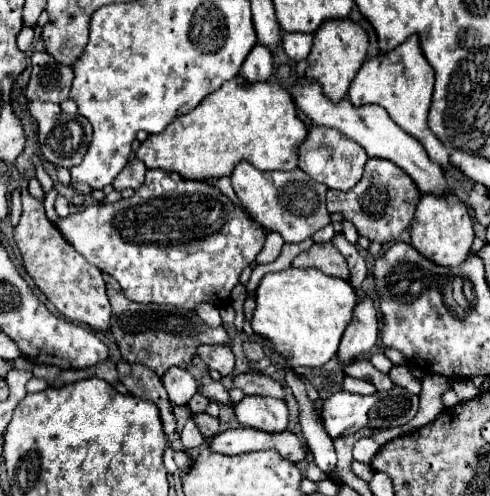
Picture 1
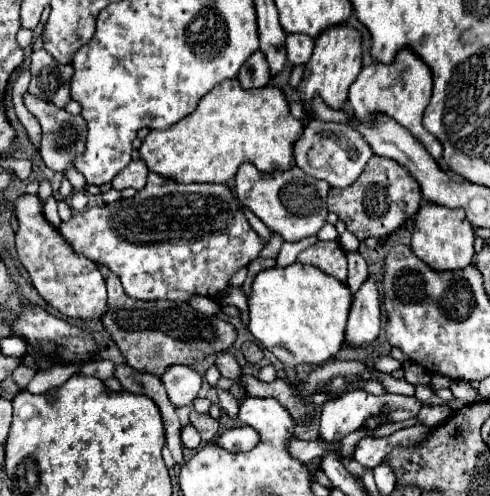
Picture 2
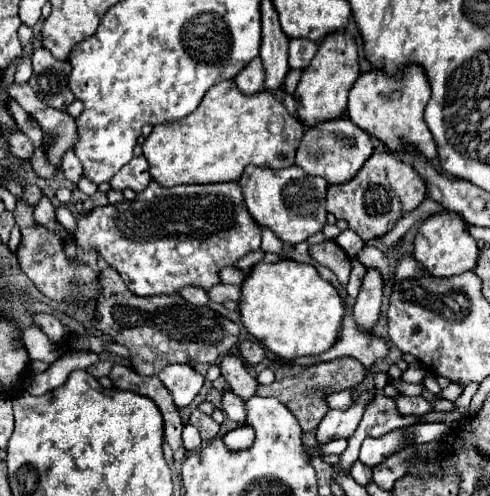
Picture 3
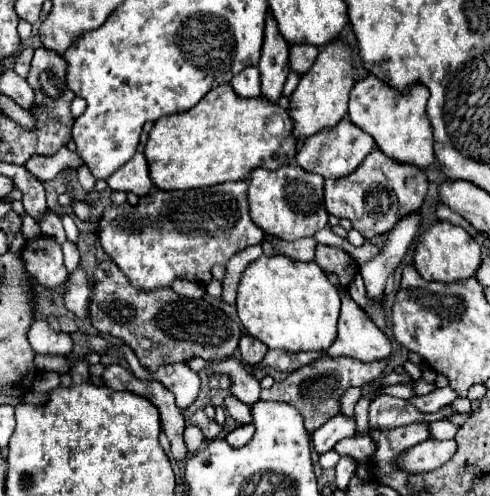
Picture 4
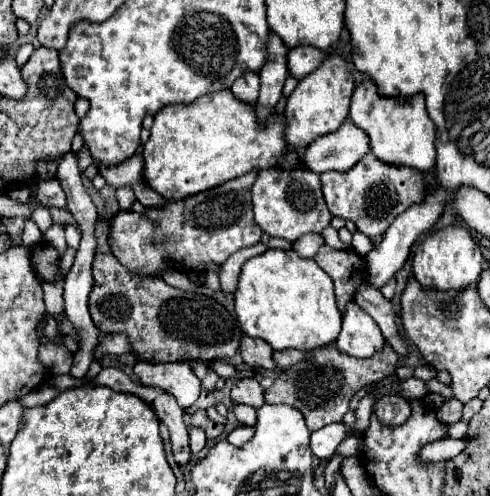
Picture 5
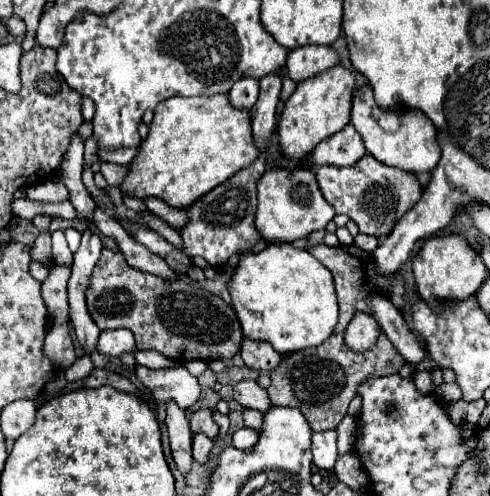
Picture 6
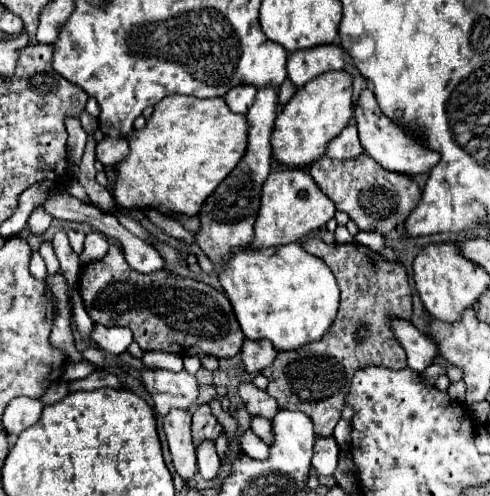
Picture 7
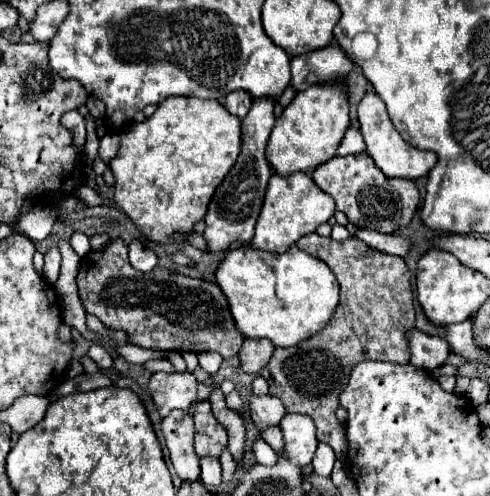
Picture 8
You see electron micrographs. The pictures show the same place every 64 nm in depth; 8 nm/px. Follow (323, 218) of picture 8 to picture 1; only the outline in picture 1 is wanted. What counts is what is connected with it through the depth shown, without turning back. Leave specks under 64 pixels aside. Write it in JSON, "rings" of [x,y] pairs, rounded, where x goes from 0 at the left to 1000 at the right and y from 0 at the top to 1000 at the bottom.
{"rings":[[[490,327],[478,339],[469,363],[502,427],[527,452],[535,452],[539,464],[567,468],[580,488],[616,488],[641,476],[657,456],[673,452],[673,431],[665,423],[669,375],[637,363],[612,339],[588,347],[531,347],[510,327]]]}

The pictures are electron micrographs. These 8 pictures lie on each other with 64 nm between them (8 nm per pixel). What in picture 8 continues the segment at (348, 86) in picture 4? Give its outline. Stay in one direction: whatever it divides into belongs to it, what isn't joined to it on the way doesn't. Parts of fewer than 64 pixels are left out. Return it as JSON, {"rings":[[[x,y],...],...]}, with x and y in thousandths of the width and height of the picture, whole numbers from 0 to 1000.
{"rings":[[[641,169],[637,177],[608,185],[588,210],[576,234],[563,242],[551,270],[543,315],[559,347],[571,355],[592,355],[600,347],[633,351],[645,335],[669,327],[686,315],[690,290],[714,254],[710,238],[710,181],[698,169]]]}

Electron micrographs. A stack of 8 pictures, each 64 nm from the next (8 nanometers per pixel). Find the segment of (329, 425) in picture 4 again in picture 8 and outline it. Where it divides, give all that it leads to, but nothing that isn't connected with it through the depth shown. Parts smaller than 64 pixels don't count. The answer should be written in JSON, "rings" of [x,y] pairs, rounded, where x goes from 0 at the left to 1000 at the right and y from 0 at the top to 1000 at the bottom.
{"rings":[[[653,895],[645,915],[641,915],[641,927],[637,927],[641,952],[649,960],[673,960],[678,944],[682,944],[682,931],[686,931],[686,923],[682,923],[678,903],[669,903],[669,895]]]}

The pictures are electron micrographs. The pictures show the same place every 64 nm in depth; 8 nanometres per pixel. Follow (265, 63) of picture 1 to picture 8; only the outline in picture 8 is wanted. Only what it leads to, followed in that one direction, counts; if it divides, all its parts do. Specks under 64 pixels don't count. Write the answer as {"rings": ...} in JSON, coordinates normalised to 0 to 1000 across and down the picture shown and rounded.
{"rings":[[[469,185],[461,198],[457,198],[457,218],[478,230],[478,234],[490,234],[490,242],[506,230],[514,214],[514,198],[506,194],[506,185]]]}

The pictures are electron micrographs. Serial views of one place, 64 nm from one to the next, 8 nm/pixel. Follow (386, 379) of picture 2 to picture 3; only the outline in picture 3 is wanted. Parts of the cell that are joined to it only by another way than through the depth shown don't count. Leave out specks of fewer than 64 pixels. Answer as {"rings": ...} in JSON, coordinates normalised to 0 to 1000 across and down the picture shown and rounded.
{"rings":[[[804,766],[800,774],[804,774],[820,794],[829,794],[829,798],[861,794],[861,786],[865,786],[865,774],[829,774],[829,770],[820,770],[820,766]]]}

